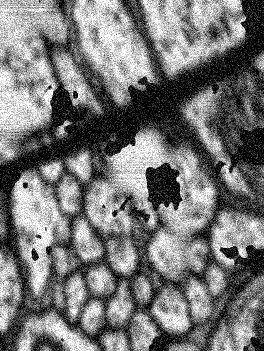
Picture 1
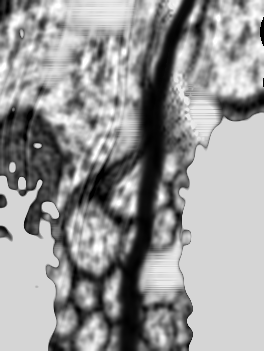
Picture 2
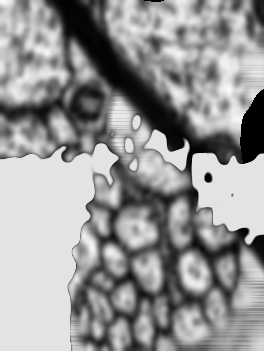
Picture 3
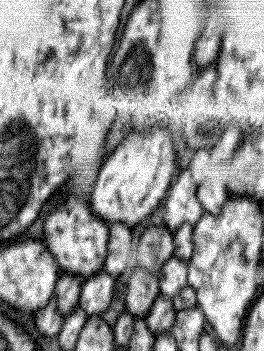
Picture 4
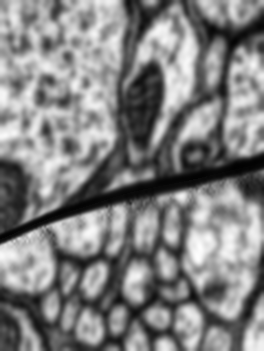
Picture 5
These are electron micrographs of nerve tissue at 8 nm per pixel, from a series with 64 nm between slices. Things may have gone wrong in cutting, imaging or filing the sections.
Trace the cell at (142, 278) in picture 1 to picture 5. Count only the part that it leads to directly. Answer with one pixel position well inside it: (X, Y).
(118, 317)

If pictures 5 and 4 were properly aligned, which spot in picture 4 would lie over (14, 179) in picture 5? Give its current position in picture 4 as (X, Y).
(23, 159)

